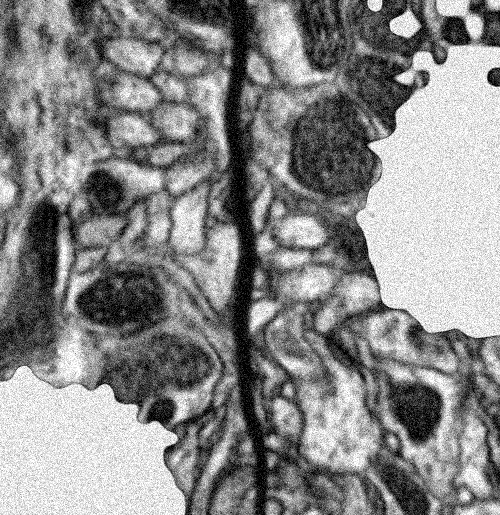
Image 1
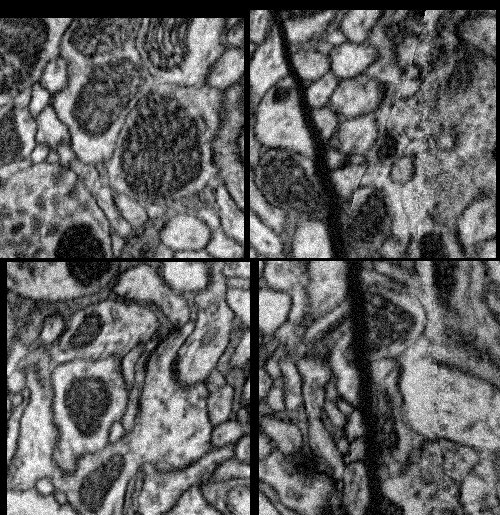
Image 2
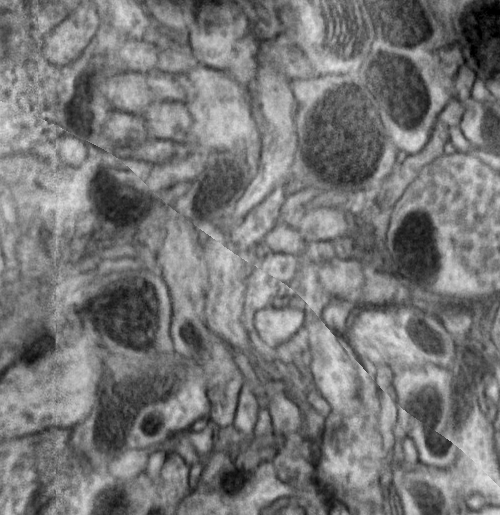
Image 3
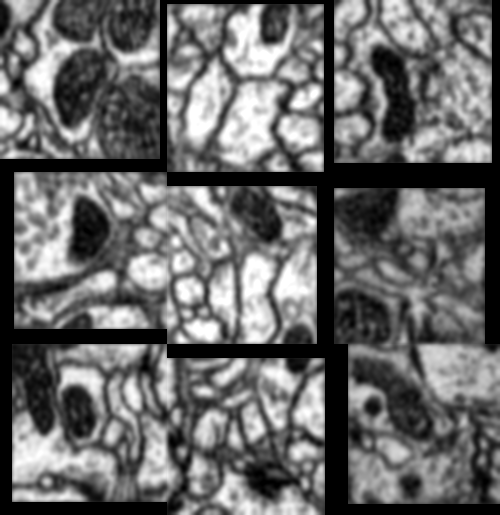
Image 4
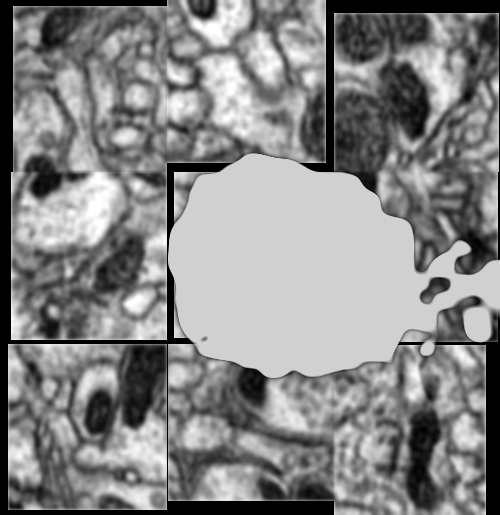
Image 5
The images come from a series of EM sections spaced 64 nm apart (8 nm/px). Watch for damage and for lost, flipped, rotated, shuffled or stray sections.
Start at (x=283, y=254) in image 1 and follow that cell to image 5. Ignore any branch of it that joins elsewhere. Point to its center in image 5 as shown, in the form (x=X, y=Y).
(x=180, y=402)

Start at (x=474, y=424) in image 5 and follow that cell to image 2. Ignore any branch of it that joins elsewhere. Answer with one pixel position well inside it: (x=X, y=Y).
(x=360, y=96)

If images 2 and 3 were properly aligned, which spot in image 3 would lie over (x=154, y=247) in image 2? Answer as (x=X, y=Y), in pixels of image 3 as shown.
(x=343, y=237)

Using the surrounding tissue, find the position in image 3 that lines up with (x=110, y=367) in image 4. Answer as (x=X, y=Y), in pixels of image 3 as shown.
(x=391, y=374)

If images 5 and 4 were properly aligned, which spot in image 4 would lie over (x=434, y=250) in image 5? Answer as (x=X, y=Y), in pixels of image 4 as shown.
(x=227, y=425)

